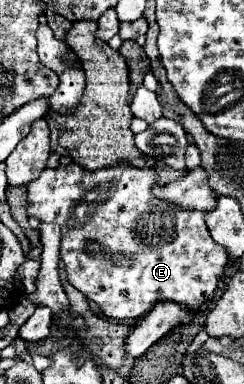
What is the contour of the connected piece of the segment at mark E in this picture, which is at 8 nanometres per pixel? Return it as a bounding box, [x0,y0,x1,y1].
[28,163,228,319]

